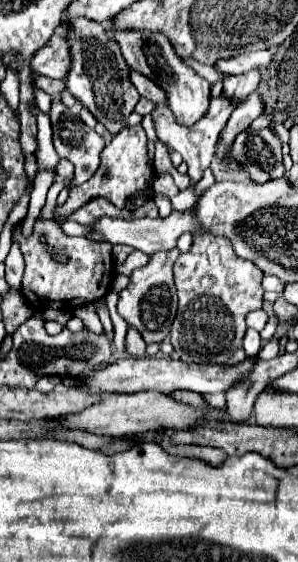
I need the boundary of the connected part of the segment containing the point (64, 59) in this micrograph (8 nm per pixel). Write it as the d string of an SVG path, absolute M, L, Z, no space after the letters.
M57 31L53 39L49 41L49 47L45 51L37 51L33 55L33 69L39 75L51 77L51 79L65 79L71 69L71 51L65 35Z

